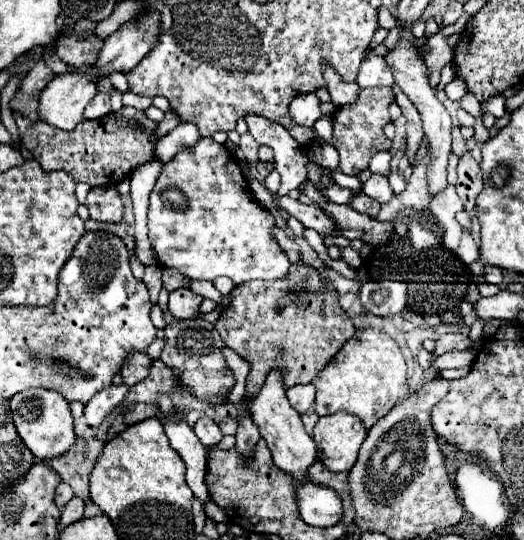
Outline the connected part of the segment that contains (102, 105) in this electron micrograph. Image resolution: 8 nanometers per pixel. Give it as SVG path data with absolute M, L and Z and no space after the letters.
M98 92L98 94L94 96L94 100L88 104L88 108L86 108L86 112L84 112L84 118L86 118L86 120L100 120L100 118L108 116L110 112L112 112L112 110L110 110L110 98L108 98L106 94Z

